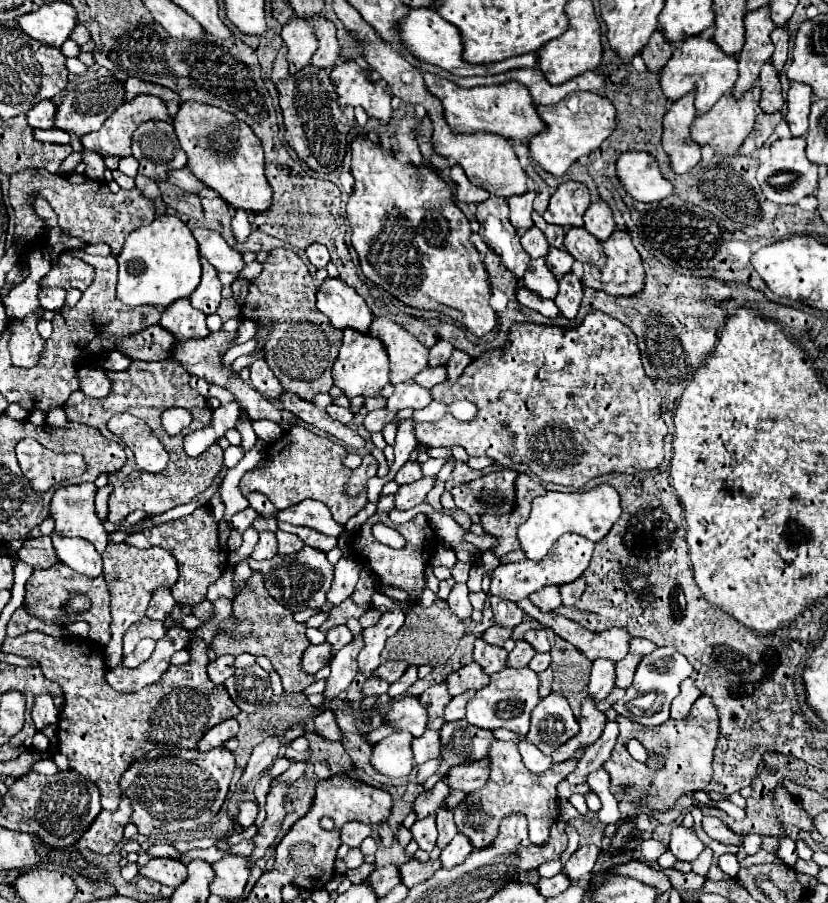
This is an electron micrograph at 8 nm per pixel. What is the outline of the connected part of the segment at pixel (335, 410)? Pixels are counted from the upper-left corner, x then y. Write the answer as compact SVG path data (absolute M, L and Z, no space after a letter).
M330 405L326 411L328 411L328 415L330 415L334 421L340 421L342 425L348 425L348 423L354 419L354 413L352 413L352 411L342 409L342 407L338 407L338 405Z

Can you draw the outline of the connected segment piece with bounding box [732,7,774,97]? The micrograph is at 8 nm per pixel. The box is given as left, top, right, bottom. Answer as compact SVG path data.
M768 7L754 9L754 11L746 13L744 25L746 25L746 43L744 43L742 51L738 53L740 75L732 89L734 97L740 97L750 87L754 87L754 83L758 81L760 67L766 61L770 61L770 57L774 53L774 43L770 41L774 23L770 21Z

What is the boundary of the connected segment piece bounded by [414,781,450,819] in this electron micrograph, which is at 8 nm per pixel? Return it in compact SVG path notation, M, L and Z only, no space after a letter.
M438 781L432 789L420 793L418 799L414 801L414 809L418 813L418 819L424 819L424 817L436 813L436 809L440 805L444 805L448 793L450 793L450 789L448 789L448 785L444 781Z

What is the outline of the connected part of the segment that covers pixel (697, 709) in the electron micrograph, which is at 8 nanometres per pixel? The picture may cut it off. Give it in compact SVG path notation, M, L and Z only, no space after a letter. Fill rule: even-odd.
M702 695L692 705L690 715L682 721L668 719L662 725L646 727L646 725L634 723L634 721L626 721L626 717L618 717L618 725L620 725L618 743L614 745L612 757L602 765L610 773L610 791L614 793L614 797L618 801L628 799L630 797L628 787L634 787L642 793L656 795L656 801L654 801L656 809L670 809L680 795L700 791L710 783L710 779L712 779L712 759L714 759L712 753L714 753L716 741L720 737L718 709L716 709L716 705L712 705L710 697ZM634 737L642 741L646 751L656 751L656 753L664 755L664 759L666 759L664 769L654 771L654 769L646 767L646 763L640 763L640 761L636 761L628 755L626 743Z

